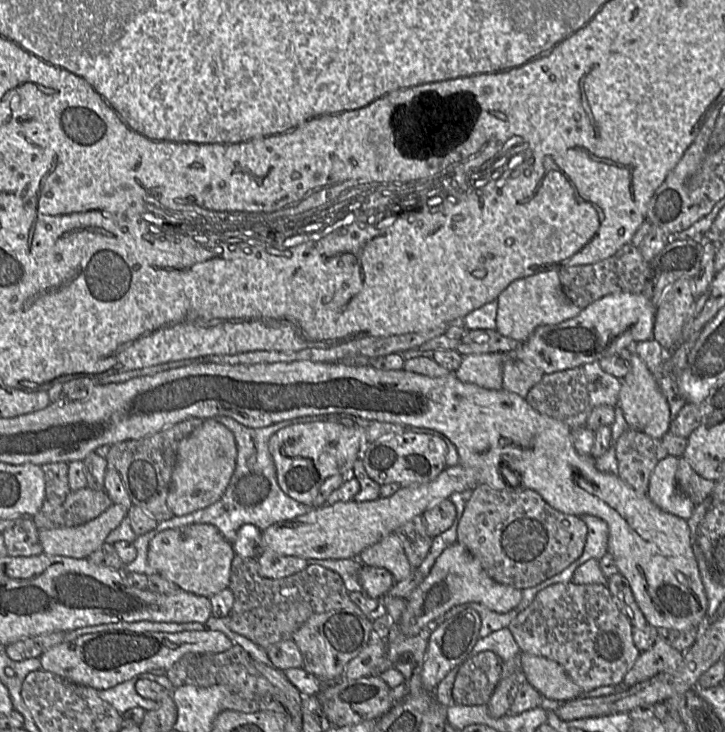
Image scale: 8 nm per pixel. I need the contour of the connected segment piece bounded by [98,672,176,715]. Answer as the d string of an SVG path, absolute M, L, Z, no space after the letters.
M147 672L137 675L113 688L99 690L98 696L112 705L121 715L127 710L136 707L140 707L146 711L157 709L158 703L156 701L146 699L137 693L135 687L136 683L140 680L150 680L156 682L171 693L176 688L166 676L154 675Z

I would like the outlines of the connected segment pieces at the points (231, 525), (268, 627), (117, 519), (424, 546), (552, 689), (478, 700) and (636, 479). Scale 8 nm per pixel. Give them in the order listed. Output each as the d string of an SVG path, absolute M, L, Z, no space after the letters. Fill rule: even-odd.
M335 413L303 416L262 428L249 428L232 418L225 416L214 418L233 433L237 447L235 470L225 492L218 501L210 506L183 516L173 516L169 520L158 522L158 525L154 530L137 536L133 542L137 550L137 556L132 562L124 565L122 572L136 572L146 574L147 576L157 573L155 569L148 564L148 547L151 539L157 533L166 529L179 528L190 524L211 524L214 525L223 537L232 544L236 539L239 528L243 524L253 524L259 530L263 531L276 522L290 520L307 513L310 510L308 506L289 497L279 487L275 465L268 448L268 442L273 434L287 426L296 423L311 423L323 420L330 421L330 417L338 416L352 415Z
M233 557L228 588L234 595L230 611L230 629L266 649L282 640L291 639L293 633L313 613L343 610L365 615L350 599L340 575L326 567L308 564L303 570L279 579L262 576L256 558Z
M113 503L98 517L84 524L58 528L39 529L43 553L77 559L87 558L106 540L127 515L127 509Z
M423 515L413 517L395 533L401 541L412 570L418 568L429 553L433 541L427 533Z
M521 652L521 663L527 682L542 696L565 702L584 695L581 687L573 682L558 662Z
M482 651L465 659L453 684L454 701L471 706L487 704L501 678L503 663L492 651Z
M627 428L615 442L615 456L617 475L637 493L647 494L651 473L668 454L661 439Z

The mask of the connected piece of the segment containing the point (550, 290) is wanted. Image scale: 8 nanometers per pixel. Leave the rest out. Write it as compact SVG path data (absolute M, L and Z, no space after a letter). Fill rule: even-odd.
M550 269L517 279L499 294L495 329L505 337L523 343L538 326L559 324L576 317L581 311L564 294L559 270Z

